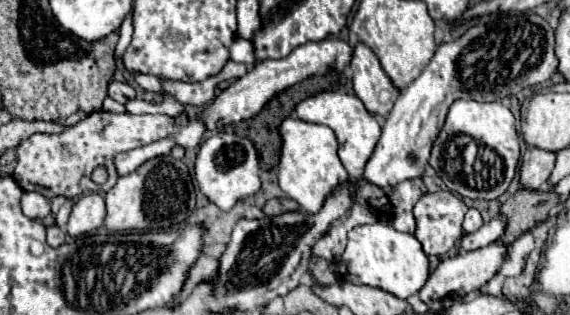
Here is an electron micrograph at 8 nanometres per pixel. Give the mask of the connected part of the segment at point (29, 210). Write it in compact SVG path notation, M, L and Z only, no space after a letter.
M24 192L22 210L28 218L46 218L50 214L50 200L38 192Z

